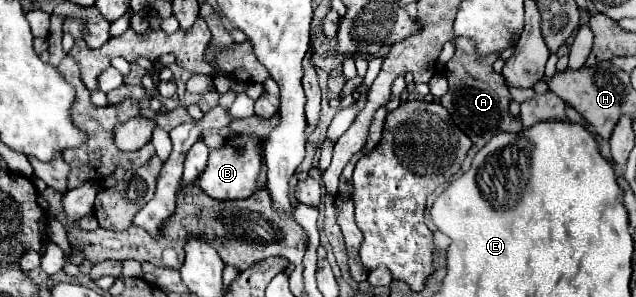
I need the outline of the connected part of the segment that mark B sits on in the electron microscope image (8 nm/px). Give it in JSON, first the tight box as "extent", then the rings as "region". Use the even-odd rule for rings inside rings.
{"extent":[199,134,261,200],"region":[[[235,134],[225,138],[225,144],[217,150],[209,152],[209,162],[205,172],[199,178],[199,186],[212,198],[219,200],[245,199],[257,192],[261,174],[261,156],[259,156],[259,140],[247,134]],[[229,142],[241,142],[239,146],[231,146]]]}

